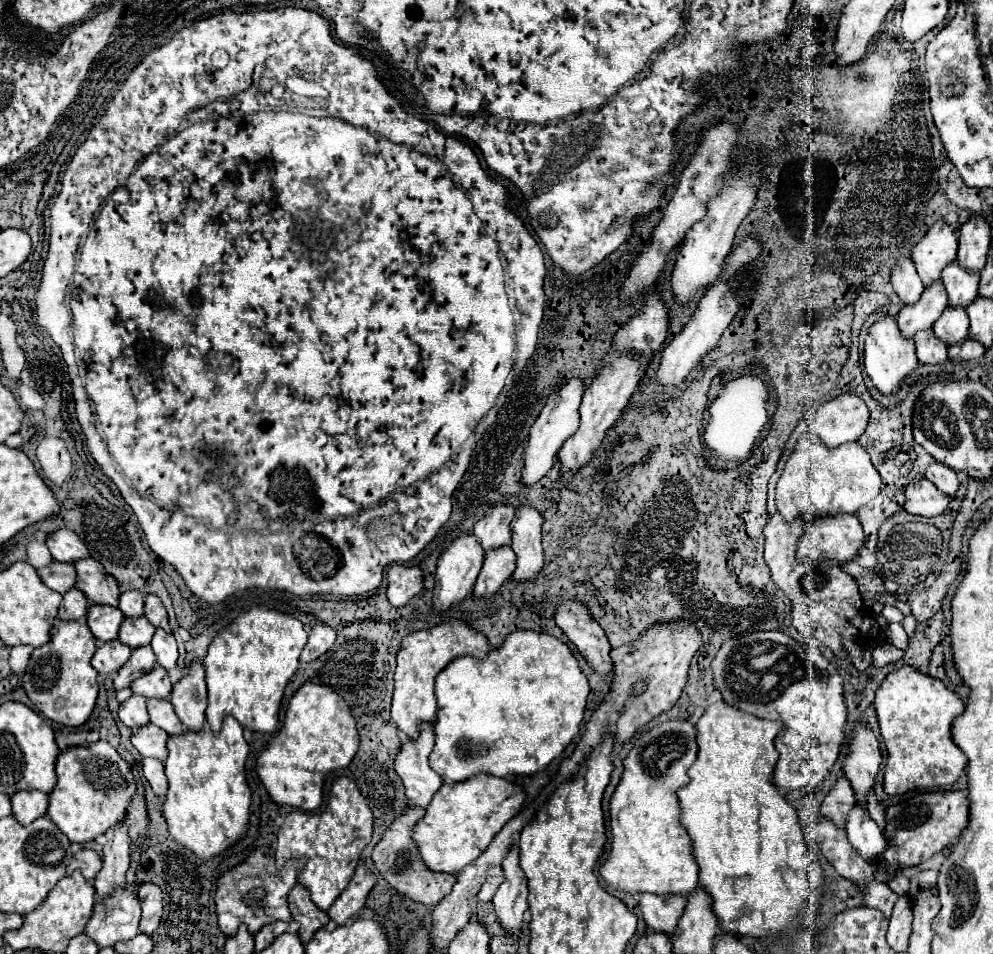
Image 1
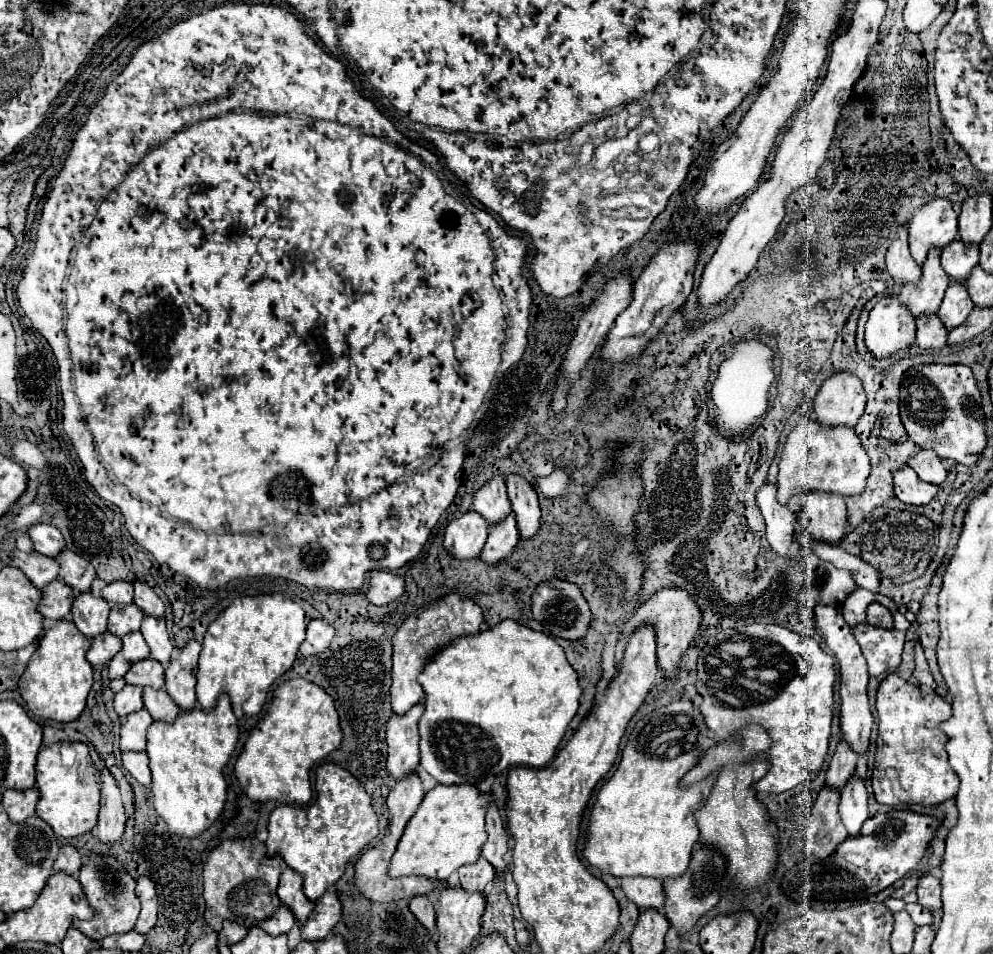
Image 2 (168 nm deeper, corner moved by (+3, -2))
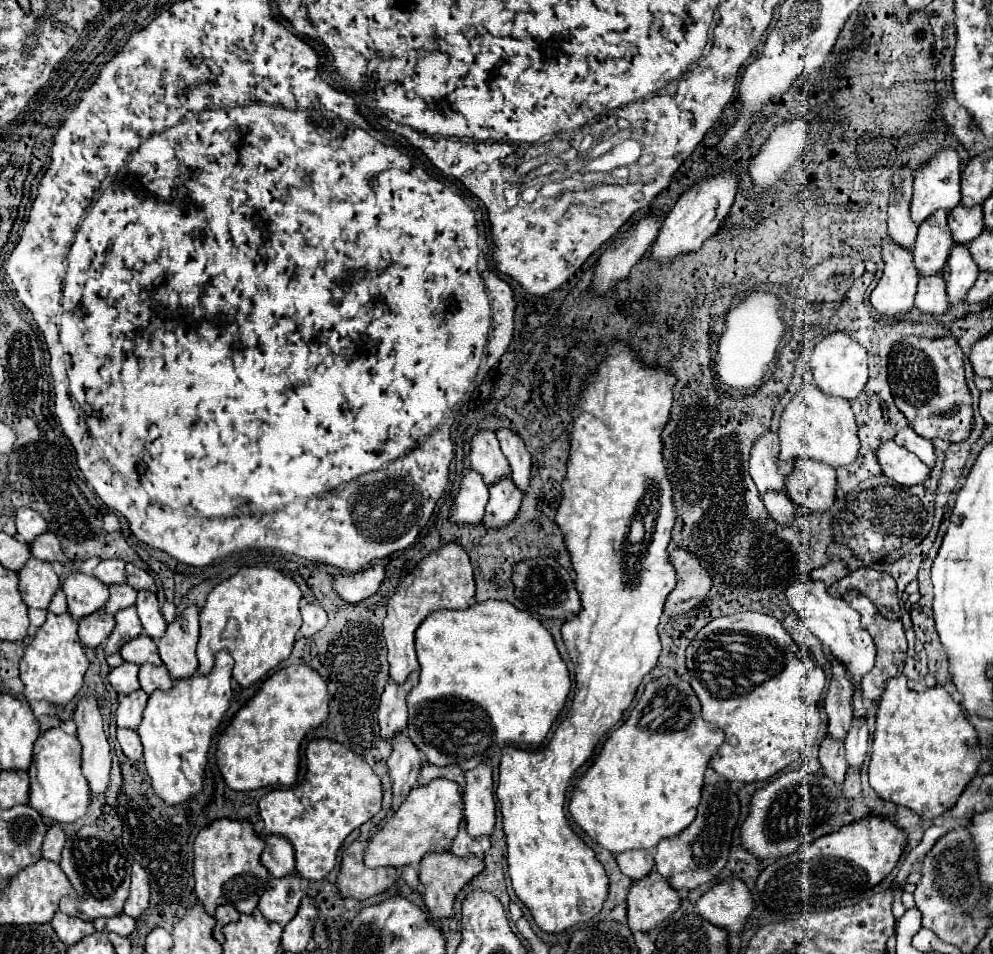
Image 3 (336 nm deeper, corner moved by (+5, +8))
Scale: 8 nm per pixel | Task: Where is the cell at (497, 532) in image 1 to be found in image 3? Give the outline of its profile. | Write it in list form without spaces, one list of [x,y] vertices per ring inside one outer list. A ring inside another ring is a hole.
[[[481,431],[473,437],[473,441],[471,441],[471,469],[475,469],[483,477],[485,485],[495,485],[495,481],[509,477],[509,463],[503,457],[503,451],[501,451],[499,441],[493,431]]]

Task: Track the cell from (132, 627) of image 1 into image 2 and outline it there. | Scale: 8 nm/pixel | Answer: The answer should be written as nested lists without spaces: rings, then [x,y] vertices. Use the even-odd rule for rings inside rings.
[[[135,603],[113,605],[111,615],[109,615],[107,631],[117,635],[117,637],[125,637],[129,631],[139,631],[139,625],[141,625],[143,617],[145,617],[145,613]]]

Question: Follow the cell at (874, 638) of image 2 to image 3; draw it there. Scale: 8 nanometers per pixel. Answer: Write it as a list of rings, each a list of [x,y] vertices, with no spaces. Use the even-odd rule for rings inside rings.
[[[851,591],[843,597],[847,601],[847,605],[851,605],[853,609],[859,611],[861,615],[861,625],[863,629],[869,631],[869,635],[873,637],[875,641],[875,647],[877,647],[877,655],[875,655],[875,667],[863,677],[861,681],[861,691],[863,691],[863,697],[867,699],[879,699],[887,681],[891,677],[899,677],[901,671],[903,671],[903,665],[905,665],[905,657],[907,657],[907,639],[905,639],[905,633],[903,633],[903,623],[901,621],[887,621],[881,613],[877,613],[877,607],[867,601],[867,597],[859,595],[857,591]]]

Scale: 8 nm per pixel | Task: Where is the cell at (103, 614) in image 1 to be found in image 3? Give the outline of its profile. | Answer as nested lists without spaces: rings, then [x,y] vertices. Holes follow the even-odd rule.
[[[73,571],[65,579],[63,591],[67,595],[69,613],[77,619],[103,609],[109,597],[109,589],[99,579],[83,575],[79,571]]]

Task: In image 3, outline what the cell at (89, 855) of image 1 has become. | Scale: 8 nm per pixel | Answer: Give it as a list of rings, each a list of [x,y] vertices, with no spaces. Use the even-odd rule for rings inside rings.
[[[59,825],[51,827],[45,835],[45,841],[43,841],[43,857],[49,859],[49,861],[55,861],[59,863],[59,857],[61,857],[61,851],[63,851],[63,845],[65,845],[65,833]]]

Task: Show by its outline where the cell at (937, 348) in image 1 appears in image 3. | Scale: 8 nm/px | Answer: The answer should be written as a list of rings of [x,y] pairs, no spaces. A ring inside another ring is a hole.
[[[943,277],[919,279],[915,307],[921,313],[933,315],[935,319],[939,319],[941,315],[947,313],[949,301],[947,301],[947,295],[945,295],[945,281],[943,281]]]

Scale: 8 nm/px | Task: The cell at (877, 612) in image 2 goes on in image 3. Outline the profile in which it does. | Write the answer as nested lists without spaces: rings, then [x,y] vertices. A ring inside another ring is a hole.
[[[861,567],[851,571],[847,577],[837,581],[829,587],[829,593],[833,597],[843,597],[843,593],[849,593],[851,589],[857,589],[865,597],[869,597],[879,613],[887,619],[899,619],[899,599],[897,599],[897,585],[891,575],[879,573],[871,567]]]

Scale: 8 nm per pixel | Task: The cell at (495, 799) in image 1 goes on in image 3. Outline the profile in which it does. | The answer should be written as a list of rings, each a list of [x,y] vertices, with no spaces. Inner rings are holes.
[[[433,779],[427,785],[415,787],[401,803],[395,815],[379,829],[365,851],[367,867],[405,867],[419,865],[427,853],[445,853],[451,849],[451,841],[457,837],[463,821],[463,793],[449,779]]]

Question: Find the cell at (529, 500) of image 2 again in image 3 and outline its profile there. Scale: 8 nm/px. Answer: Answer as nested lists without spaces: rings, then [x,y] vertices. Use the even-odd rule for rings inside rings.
[[[499,429],[497,439],[501,443],[503,455],[511,465],[511,481],[519,485],[521,493],[527,493],[527,485],[531,479],[531,455],[523,441],[509,429]]]

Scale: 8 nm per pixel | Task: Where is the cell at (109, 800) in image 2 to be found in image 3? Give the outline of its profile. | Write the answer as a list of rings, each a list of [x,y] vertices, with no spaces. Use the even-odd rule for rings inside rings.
[[[95,697],[81,699],[73,719],[77,723],[77,737],[83,745],[81,767],[85,779],[89,781],[91,797],[105,797],[111,777],[111,755]]]

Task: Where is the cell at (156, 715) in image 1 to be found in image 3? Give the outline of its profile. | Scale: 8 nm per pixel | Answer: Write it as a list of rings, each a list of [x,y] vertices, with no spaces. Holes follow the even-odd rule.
[[[143,665],[139,669],[139,683],[141,683],[141,689],[147,695],[151,695],[155,689],[167,691],[173,685],[173,681],[169,677],[169,671],[163,665],[159,665],[159,667],[155,667],[155,665]]]

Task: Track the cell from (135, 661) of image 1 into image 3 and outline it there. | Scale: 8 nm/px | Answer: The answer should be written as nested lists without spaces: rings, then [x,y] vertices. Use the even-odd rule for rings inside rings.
[[[127,607],[127,609],[119,611],[119,613],[115,615],[115,621],[117,621],[117,625],[115,625],[113,633],[109,635],[109,639],[105,641],[105,653],[107,653],[107,655],[119,653],[121,647],[123,647],[127,641],[131,641],[133,637],[139,637],[141,631],[143,631],[135,607]]]

